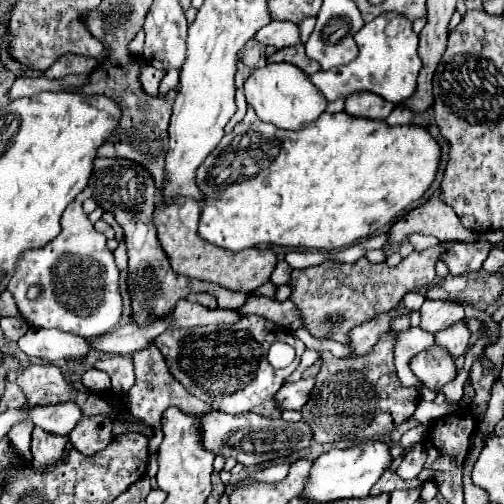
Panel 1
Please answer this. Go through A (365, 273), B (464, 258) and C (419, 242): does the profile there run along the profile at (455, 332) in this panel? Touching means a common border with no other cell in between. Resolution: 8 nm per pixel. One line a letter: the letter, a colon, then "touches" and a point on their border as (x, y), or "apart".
A: apart
B: apart
C: apart

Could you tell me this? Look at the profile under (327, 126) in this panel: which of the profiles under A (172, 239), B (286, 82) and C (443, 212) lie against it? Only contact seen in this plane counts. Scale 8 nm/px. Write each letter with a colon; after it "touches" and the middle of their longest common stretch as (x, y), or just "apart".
A: touches (214, 243)
B: touches (280, 127)
C: touches (395, 220)

